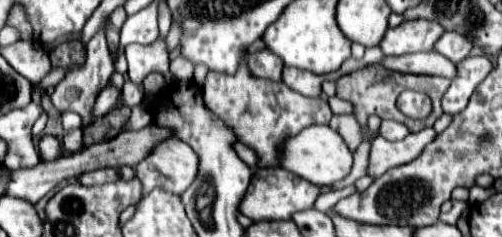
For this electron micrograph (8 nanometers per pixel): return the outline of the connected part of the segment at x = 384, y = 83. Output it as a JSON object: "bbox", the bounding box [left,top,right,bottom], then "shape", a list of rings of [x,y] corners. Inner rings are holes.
{"bbox":[338,65,450,131],"shape":[[[368,65],[360,71],[354,71],[354,73],[348,73],[348,75],[342,75],[338,81],[338,97],[350,101],[354,105],[354,115],[358,119],[360,125],[366,123],[368,115],[378,115],[380,119],[394,119],[394,121],[400,121],[404,125],[408,125],[410,131],[420,131],[424,127],[432,127],[434,121],[442,115],[442,109],[440,109],[440,97],[444,95],[444,91],[450,87],[450,79],[446,77],[430,77],[430,75],[410,75],[410,73],[394,73],[394,71],[386,71],[378,65]],[[404,89],[412,89],[412,91],[420,91],[420,93],[426,93],[430,99],[432,99],[432,113],[424,119],[412,119],[412,117],[406,117],[398,105],[396,105],[396,99],[398,95],[404,91]]]}

